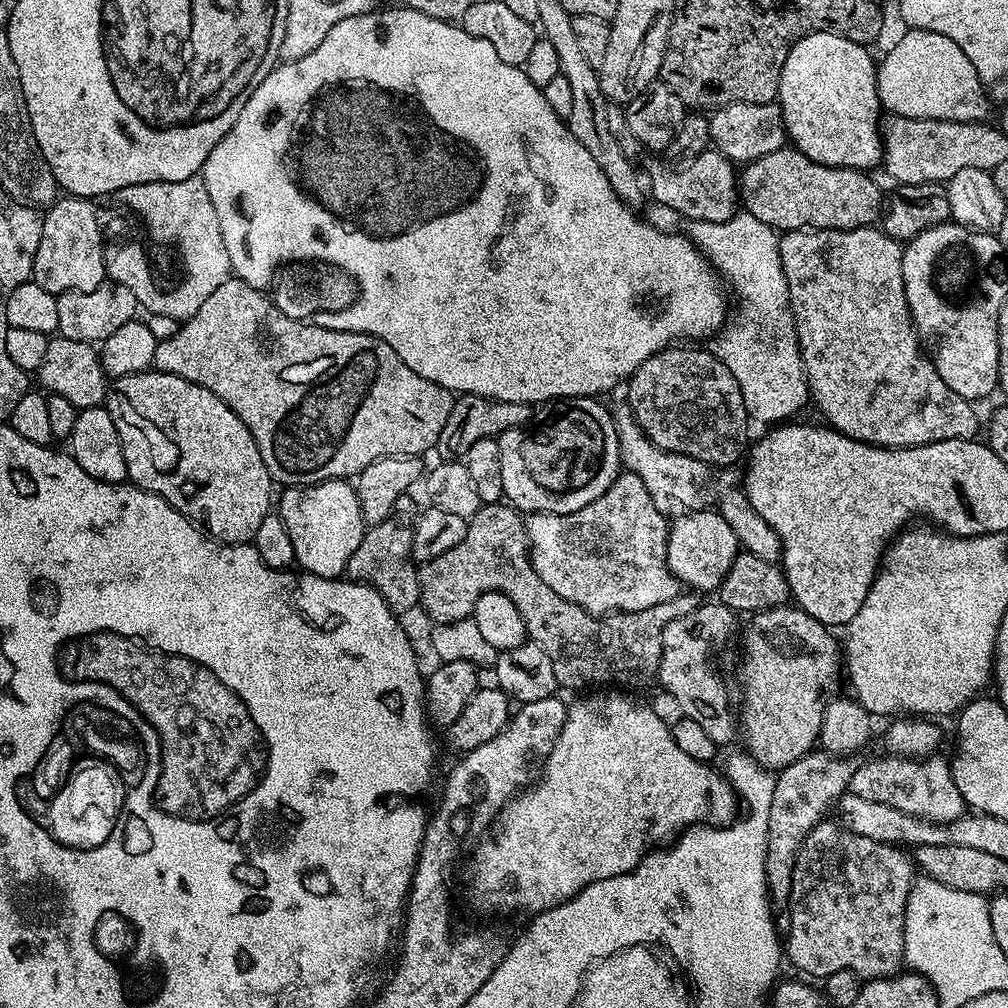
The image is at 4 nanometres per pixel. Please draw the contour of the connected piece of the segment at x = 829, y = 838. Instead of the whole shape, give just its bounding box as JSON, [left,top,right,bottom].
[782,818,918,982]

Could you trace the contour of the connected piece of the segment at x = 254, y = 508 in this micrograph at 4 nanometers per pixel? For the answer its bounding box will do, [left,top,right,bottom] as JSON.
[106,370,274,544]

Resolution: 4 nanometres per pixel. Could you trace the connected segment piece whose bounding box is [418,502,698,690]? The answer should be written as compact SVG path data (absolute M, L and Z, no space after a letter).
M507 502L498 504L483 505L468 520L468 529L466 530L466 538L462 538L462 542L458 542L458 546L454 546L450 550L446 550L446 554L438 554L438 558L433 560L425 560L419 565L420 573L420 603L419 607L424 608L426 615L432 619L433 625L449 624L450 622L458 622L459 620L467 620L471 617L474 606L478 602L478 598L482 598L482 594L487 592L501 592L506 594L506 598L510 598L514 602L514 606L518 606L518 614L522 614L522 622L526 622L526 630L528 631L528 640L531 643L542 646L542 650L546 650L546 654L550 654L550 662L554 662L554 678L557 685L561 689L564 688L584 688L580 690L588 690L591 684L600 684L596 686L615 686L620 690L636 690L632 688L644 688L648 683L655 681L660 675L660 659L662 658L662 630L666 630L666 626L670 626L670 622L674 622L674 618L690 614L698 606L698 600L695 595L681 594L675 596L670 602L662 602L658 606L650 606L646 610L634 610L633 612L613 612L607 616L594 616L592 613L582 610L582 606L574 606L574 602L566 602L566 598L562 598L558 594L554 594L554 590L550 590L550 586L546 586L546 582L542 582L542 578L538 574L538 570L532 565L532 557L528 550L528 535L526 534L526 526L524 525L525 517L521 515L517 509L513 508Z

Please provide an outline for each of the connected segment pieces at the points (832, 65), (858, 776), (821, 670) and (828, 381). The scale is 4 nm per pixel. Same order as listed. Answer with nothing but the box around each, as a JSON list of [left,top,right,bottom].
[[778,32,886,170],[850,754,966,824],[738,606,842,770],[780,226,982,448]]

